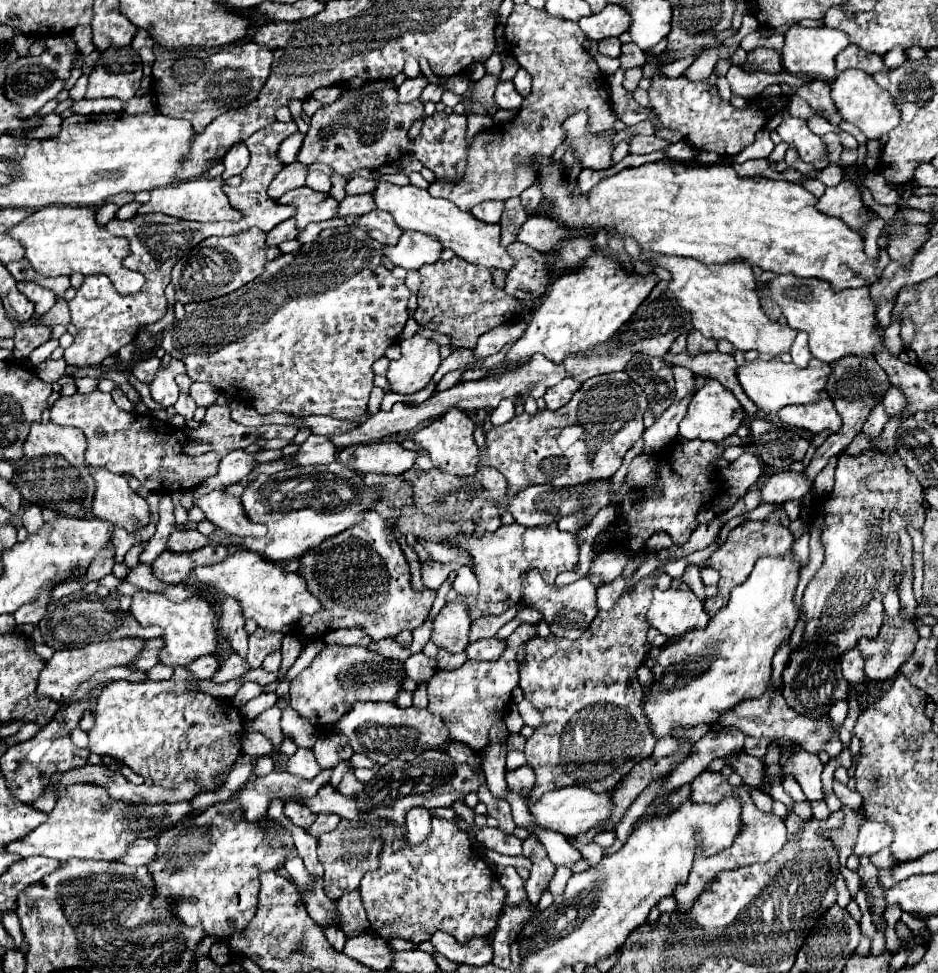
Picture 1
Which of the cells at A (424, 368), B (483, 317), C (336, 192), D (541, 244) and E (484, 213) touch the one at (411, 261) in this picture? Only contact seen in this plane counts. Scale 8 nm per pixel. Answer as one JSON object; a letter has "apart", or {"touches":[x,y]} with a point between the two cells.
{"A":"apart","B":{"touches":[428,263]},"C":"apart","D":"apart","E":"apart"}

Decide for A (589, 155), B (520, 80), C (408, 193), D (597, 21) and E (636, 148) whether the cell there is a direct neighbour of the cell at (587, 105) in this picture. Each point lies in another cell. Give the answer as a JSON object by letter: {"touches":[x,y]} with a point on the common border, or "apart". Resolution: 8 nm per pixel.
{"A":{"touches":[586,124]},"B":{"touches":[531,79]},"C":{"touches":[447,200]},"D":{"touches":[581,30]},"E":"apart"}

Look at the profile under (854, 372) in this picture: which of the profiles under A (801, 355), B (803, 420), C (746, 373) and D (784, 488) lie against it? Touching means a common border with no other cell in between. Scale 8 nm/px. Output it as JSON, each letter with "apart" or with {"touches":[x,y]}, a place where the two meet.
{"A":"apart","B":{"touches":[836,411]},"C":{"touches":[827,376]},"D":{"touches":[806,477]}}

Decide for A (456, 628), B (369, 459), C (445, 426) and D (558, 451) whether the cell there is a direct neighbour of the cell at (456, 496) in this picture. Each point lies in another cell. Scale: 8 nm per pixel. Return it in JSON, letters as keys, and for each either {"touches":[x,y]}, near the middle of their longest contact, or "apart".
{"A":"apart","B":{"touches":[411,466]},"C":{"touches":[447,472]},"D":{"touches":[500,474]}}

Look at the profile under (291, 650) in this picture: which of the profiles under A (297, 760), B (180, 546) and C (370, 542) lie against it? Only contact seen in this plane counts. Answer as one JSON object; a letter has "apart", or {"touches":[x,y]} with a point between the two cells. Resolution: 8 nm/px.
{"A":"apart","B":"apart","C":{"touches":[297,636]}}

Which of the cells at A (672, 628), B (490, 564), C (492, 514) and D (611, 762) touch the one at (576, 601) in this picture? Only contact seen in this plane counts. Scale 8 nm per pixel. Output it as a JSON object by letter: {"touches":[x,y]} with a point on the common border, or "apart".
{"A":"apart","B":{"touches":[539,573]},"C":"apart","D":{"touches":[580,635]}}

